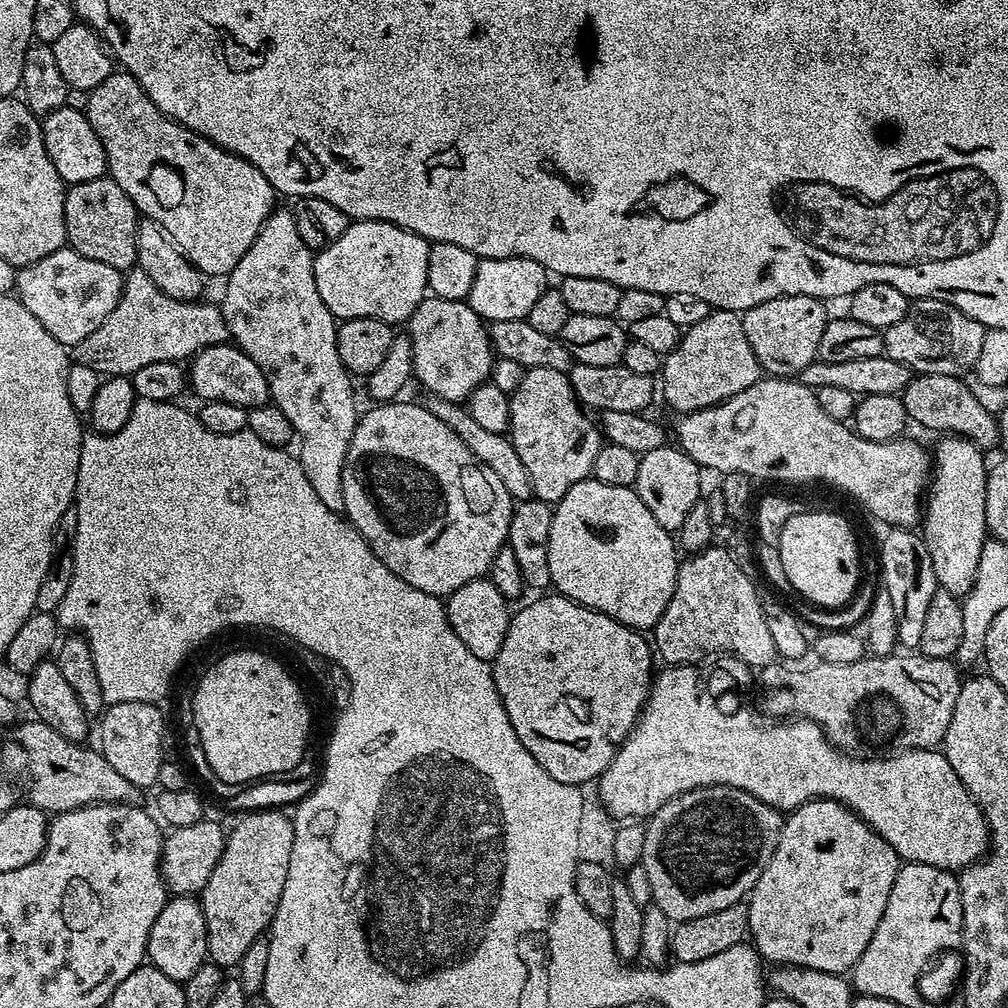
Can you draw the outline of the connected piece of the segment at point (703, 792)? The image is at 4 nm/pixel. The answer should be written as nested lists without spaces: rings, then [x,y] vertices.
[[[710,786],[675,796],[650,817],[644,829],[640,865],[646,870],[650,882],[652,904],[662,910],[668,920],[683,922],[741,903],[751,893],[758,878],[762,878],[762,870],[766,870],[766,862],[770,862],[770,854],[774,854],[774,846],[778,846],[784,822],[785,817],[779,808],[771,808],[741,788]]]

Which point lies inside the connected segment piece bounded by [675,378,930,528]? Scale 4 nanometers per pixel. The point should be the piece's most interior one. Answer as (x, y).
(775, 430)

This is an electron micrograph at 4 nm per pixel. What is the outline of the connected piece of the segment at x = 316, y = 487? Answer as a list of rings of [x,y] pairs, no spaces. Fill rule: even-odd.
[[[274,210],[266,218],[262,230],[258,230],[258,238],[254,238],[250,250],[242,254],[242,262],[238,262],[238,266],[234,266],[234,270],[228,273],[224,301],[219,301],[218,307],[224,315],[229,337],[236,347],[254,358],[254,362],[258,362],[258,370],[266,374],[271,403],[276,404],[278,410],[286,414],[286,418],[290,418],[290,426],[298,437],[298,444],[300,440],[298,459],[314,494],[318,494],[318,499],[331,512],[343,513],[342,470],[350,450],[350,438],[356,429],[358,411],[356,396],[352,393],[353,377],[346,366],[342,366],[342,358],[338,358],[338,321],[326,302],[322,302],[322,294],[318,294],[313,259],[313,249],[302,242],[291,211]]]

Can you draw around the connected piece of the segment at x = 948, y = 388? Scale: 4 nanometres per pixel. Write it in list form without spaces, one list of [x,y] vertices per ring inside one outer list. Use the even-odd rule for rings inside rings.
[[[942,374],[913,375],[911,382],[905,386],[902,399],[906,406],[906,414],[913,425],[921,424],[932,432],[963,436],[972,440],[982,450],[996,448],[1000,435],[996,425],[996,416],[964,385],[959,376],[943,376]]]

